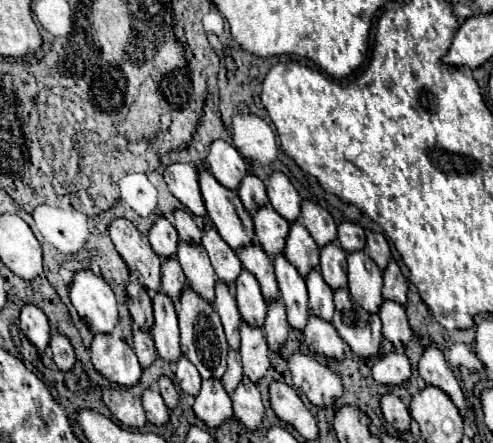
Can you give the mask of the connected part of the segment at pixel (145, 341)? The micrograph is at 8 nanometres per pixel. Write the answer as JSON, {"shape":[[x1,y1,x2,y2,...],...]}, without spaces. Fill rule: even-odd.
{"shape":[[133,324,133,340,135,340,133,350,135,350,135,354,137,354,139,362,141,362,141,366,143,366,143,368,149,366,149,364,157,358,155,342,153,342,151,334,145,332,145,330,141,330,137,324]]}

